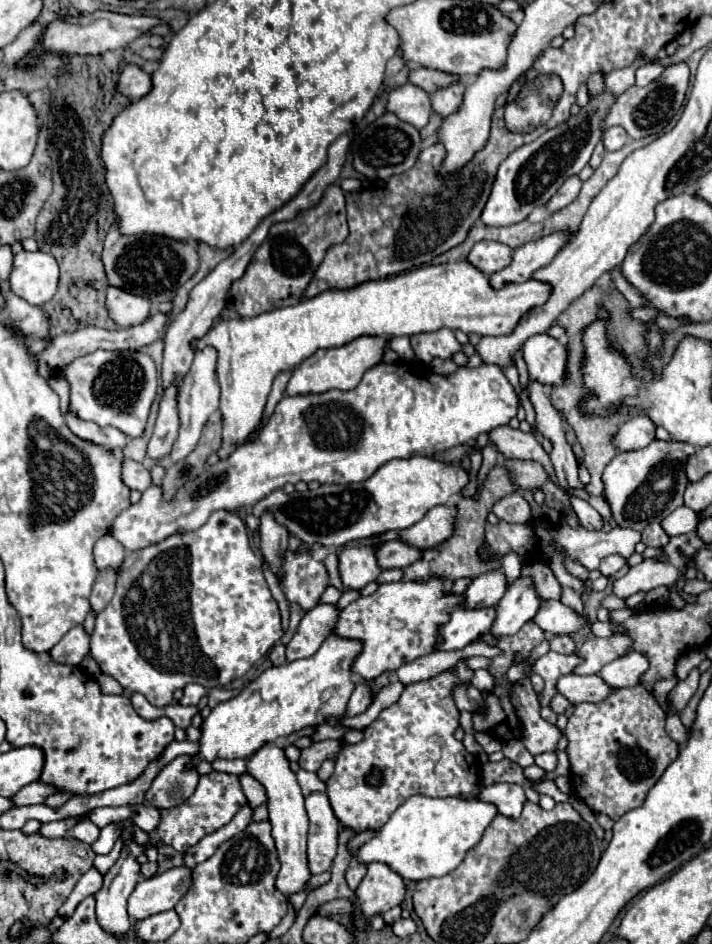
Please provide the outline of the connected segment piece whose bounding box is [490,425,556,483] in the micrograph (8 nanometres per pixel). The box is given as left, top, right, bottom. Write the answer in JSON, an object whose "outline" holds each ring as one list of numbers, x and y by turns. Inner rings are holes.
{"outline":[[504,425,504,427,496,427,490,433,490,439,496,443,498,451,506,459,532,459,532,461,538,461,546,469,550,479,556,483,550,457,542,449,542,445,538,443,534,433,524,433,520,429,512,429,512,427]]}

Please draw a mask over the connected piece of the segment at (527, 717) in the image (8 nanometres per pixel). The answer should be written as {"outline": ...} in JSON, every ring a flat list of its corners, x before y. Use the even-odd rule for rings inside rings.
{"outline":[[530,679,516,681,510,699,518,711,518,719,522,725,522,743,526,745,526,749,532,755,554,751,556,743,562,737,562,731,540,717,540,703,530,685]]}

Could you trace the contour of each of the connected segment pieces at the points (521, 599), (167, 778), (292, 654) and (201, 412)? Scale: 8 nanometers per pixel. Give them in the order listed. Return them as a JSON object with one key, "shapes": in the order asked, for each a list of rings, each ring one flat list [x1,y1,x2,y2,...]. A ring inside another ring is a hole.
{"shapes":[[[518,577,506,591,504,599,496,605,496,621,490,629,492,635,512,635,520,631,520,627,530,621,542,599,536,593,536,585,532,577]],[[180,755,172,763,168,763,160,775,154,779,152,787,144,797,144,805,148,807,176,807,184,803,198,785,198,771,192,767,190,755]],[[318,603,314,609,310,609,304,619,300,621,292,641,286,645,286,657,288,661,306,659,318,651,322,641,332,633,332,629,338,623,340,609,336,605]],[[202,347,202,349,196,351,190,371,184,375,184,381,182,381,182,387,180,387,180,395,178,395,180,435,178,435,178,439,176,439,174,447,172,447,172,453,170,453,172,461,184,459,196,447,208,415,218,409,220,387,218,387,218,379,216,379,216,359,218,359,218,355,216,355,214,347]]]}

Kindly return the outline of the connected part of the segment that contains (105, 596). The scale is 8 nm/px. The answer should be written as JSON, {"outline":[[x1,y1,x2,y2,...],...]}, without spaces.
{"outline":[[106,567,102,571,98,571,98,577,94,581,94,587,92,587,92,595,90,595,90,605,96,613,100,613,112,599,114,595,114,589,116,589,116,579,118,579,118,569,112,569,112,567]]}

